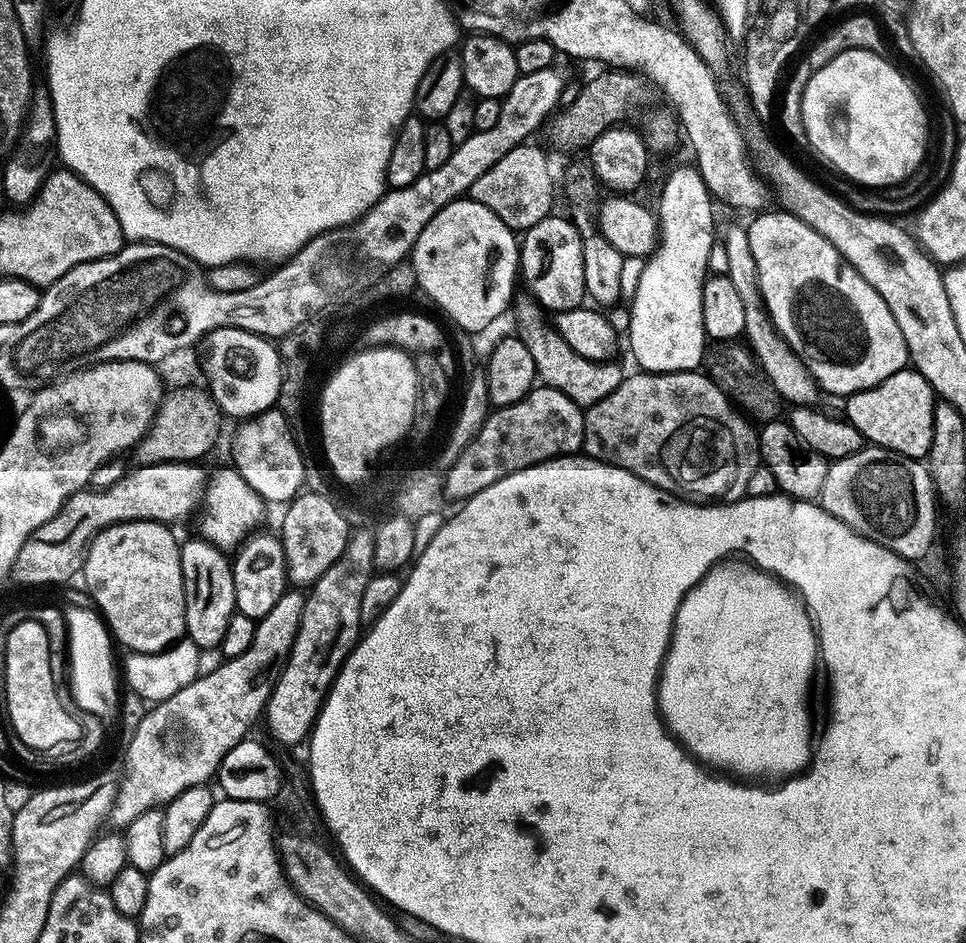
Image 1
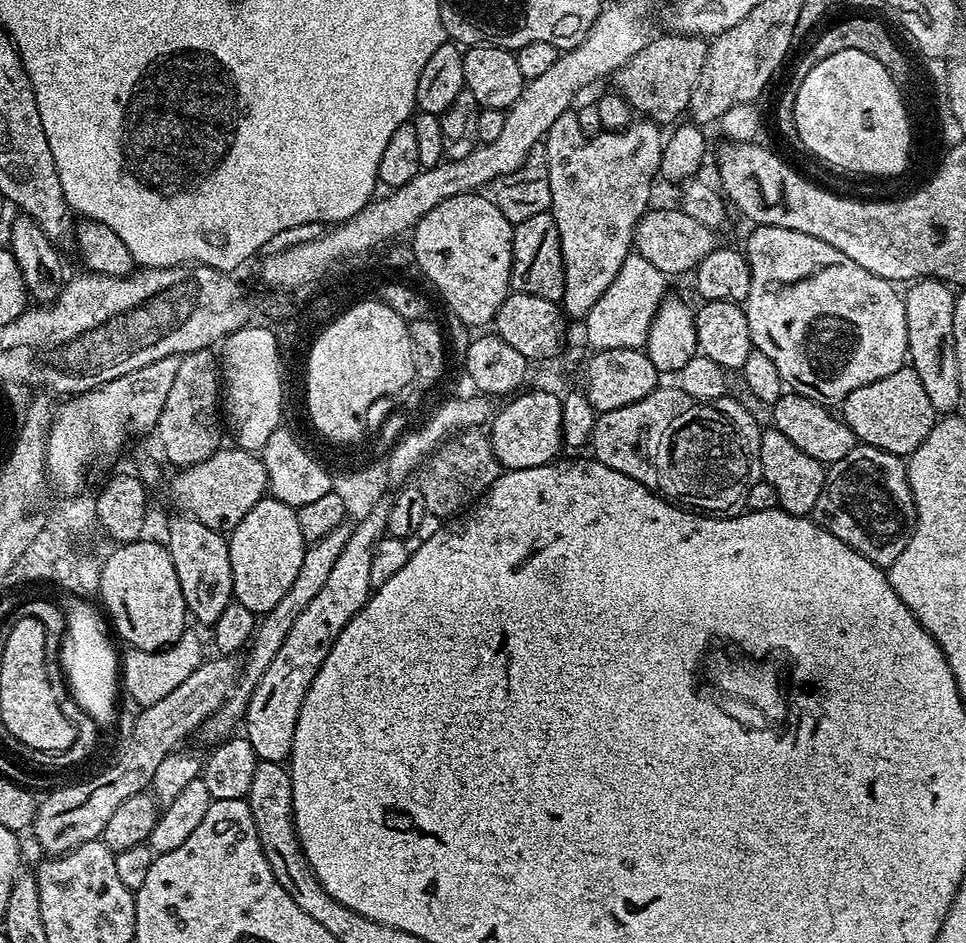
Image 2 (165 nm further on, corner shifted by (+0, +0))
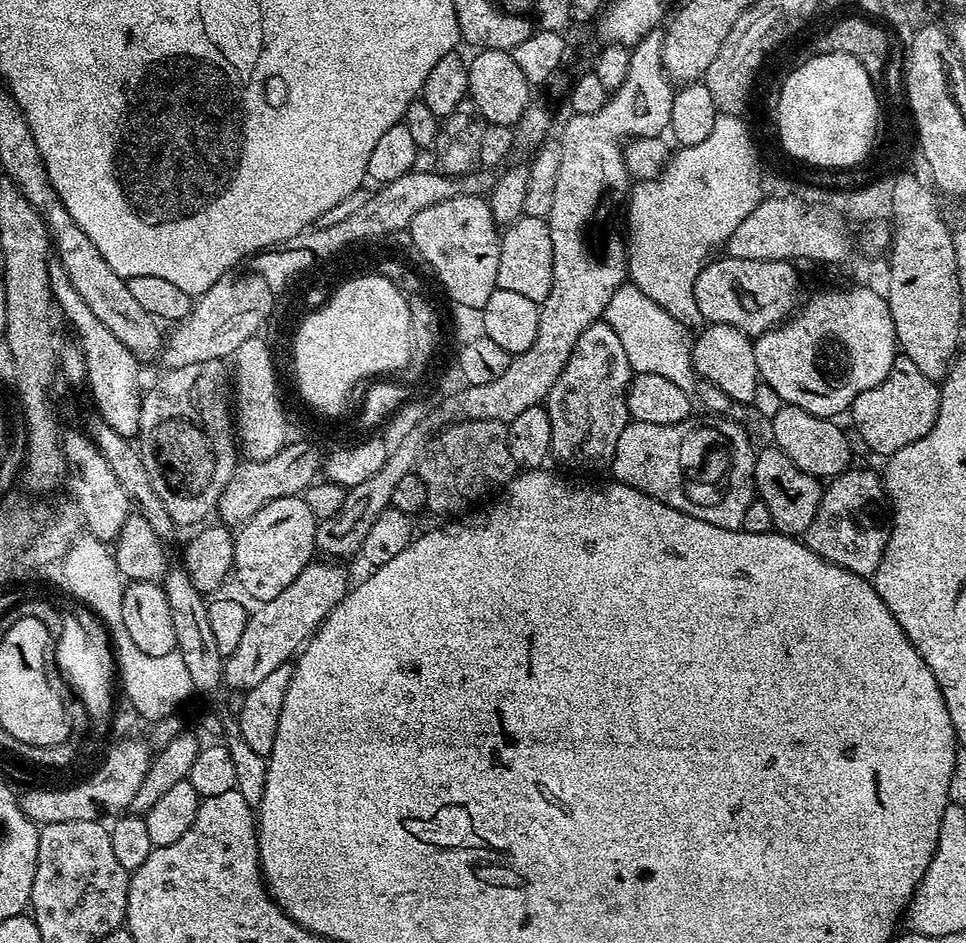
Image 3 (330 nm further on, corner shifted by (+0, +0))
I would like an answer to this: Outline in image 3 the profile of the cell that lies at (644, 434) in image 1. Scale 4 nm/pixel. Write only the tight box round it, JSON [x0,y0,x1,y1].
[610,418,756,529]

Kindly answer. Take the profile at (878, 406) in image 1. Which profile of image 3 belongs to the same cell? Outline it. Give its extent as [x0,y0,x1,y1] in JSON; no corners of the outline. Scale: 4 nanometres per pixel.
[850,354,940,458]

